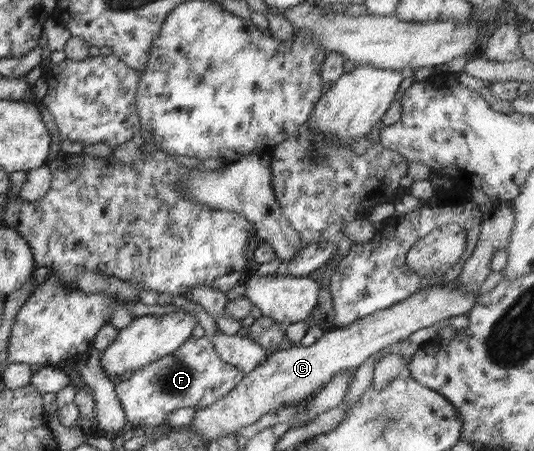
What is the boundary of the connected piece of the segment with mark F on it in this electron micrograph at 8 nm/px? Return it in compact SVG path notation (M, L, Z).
M191 337L175 352L163 356L135 371L127 380L115 384L115 392L127 420L137 427L159 426L177 408L207 408L227 392L231 392L245 373L235 365L223 361L210 338Z

